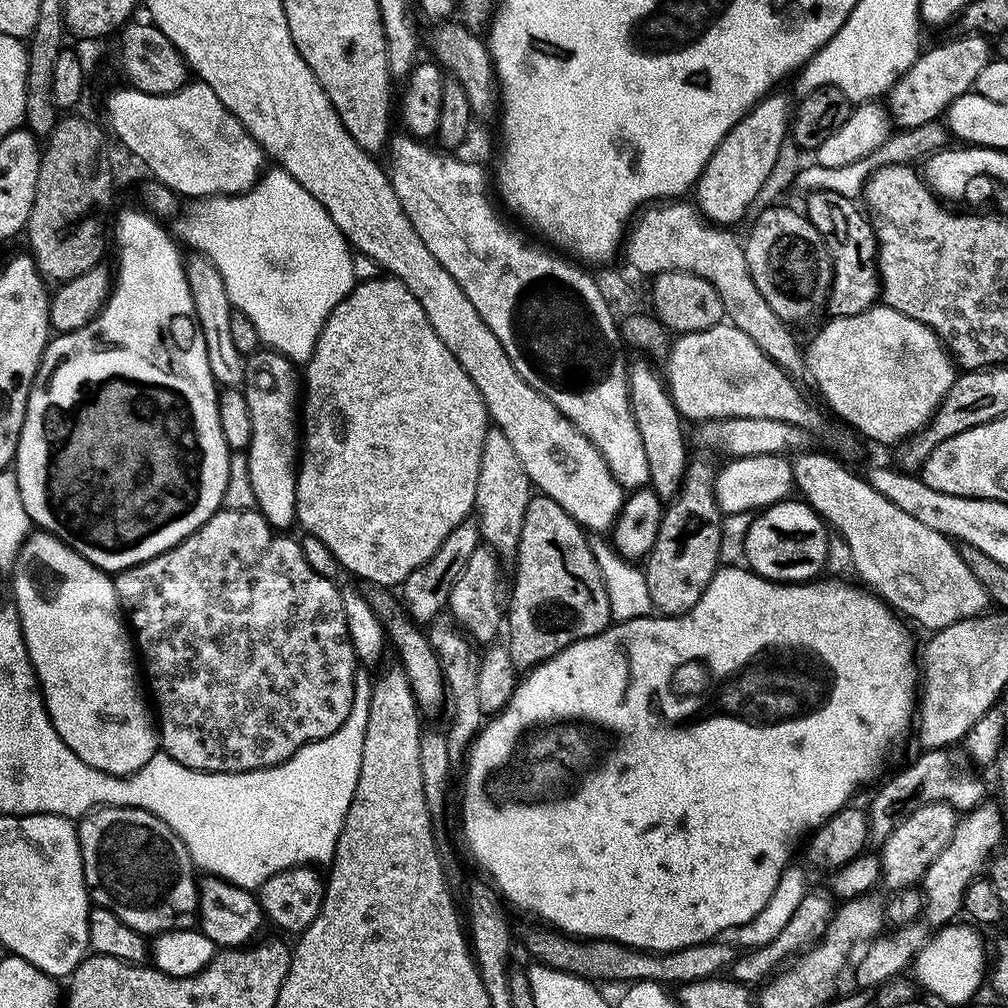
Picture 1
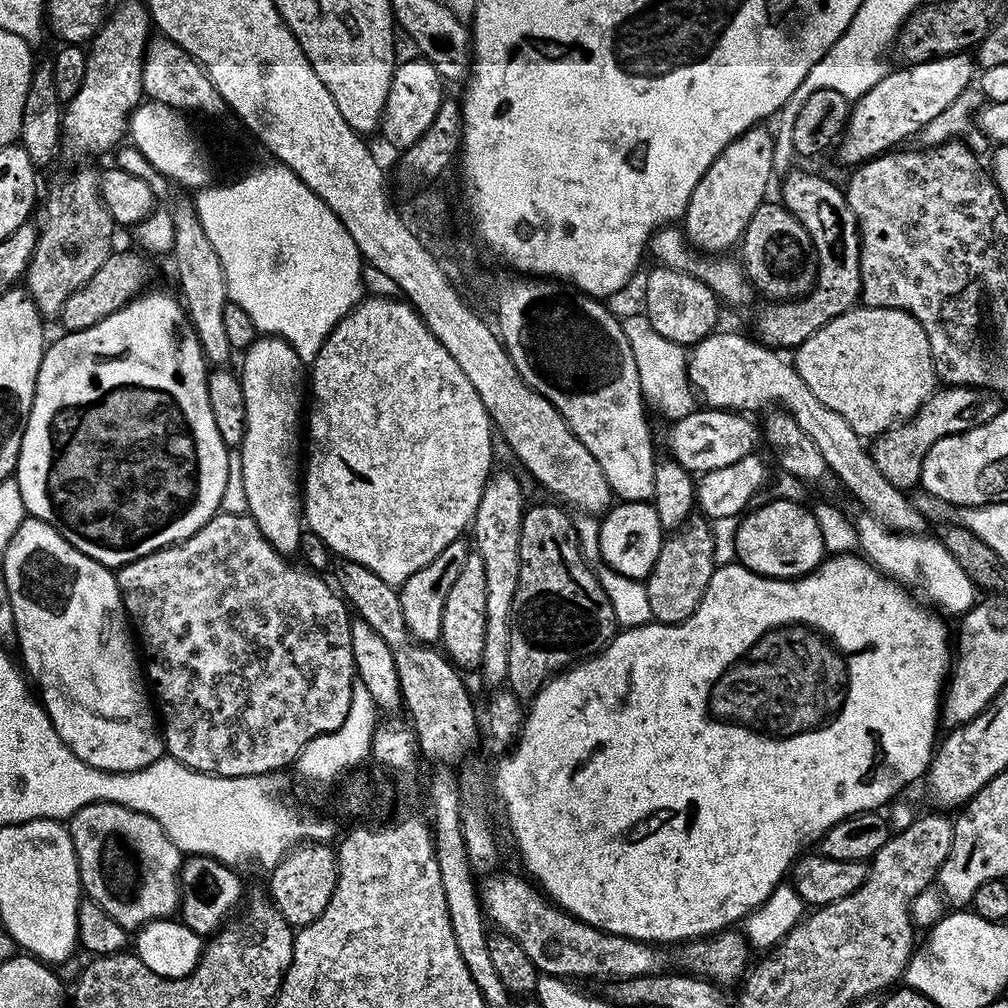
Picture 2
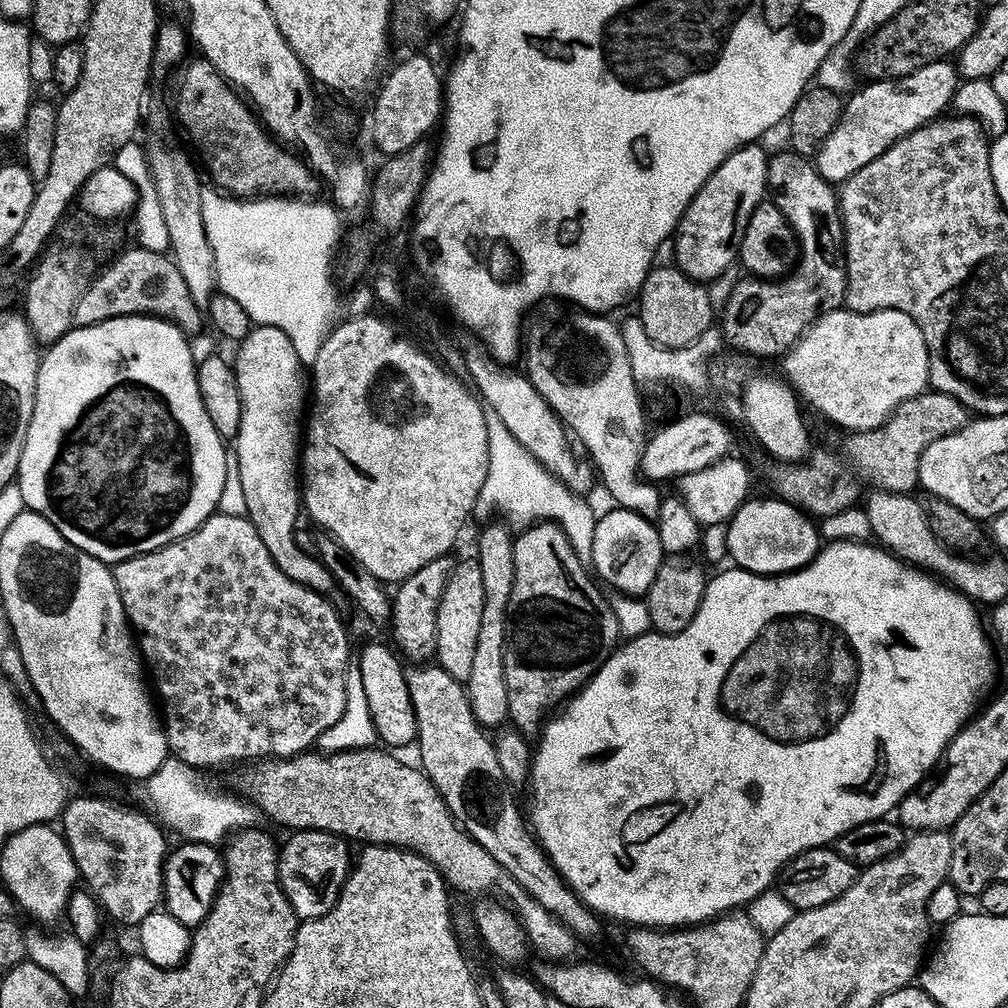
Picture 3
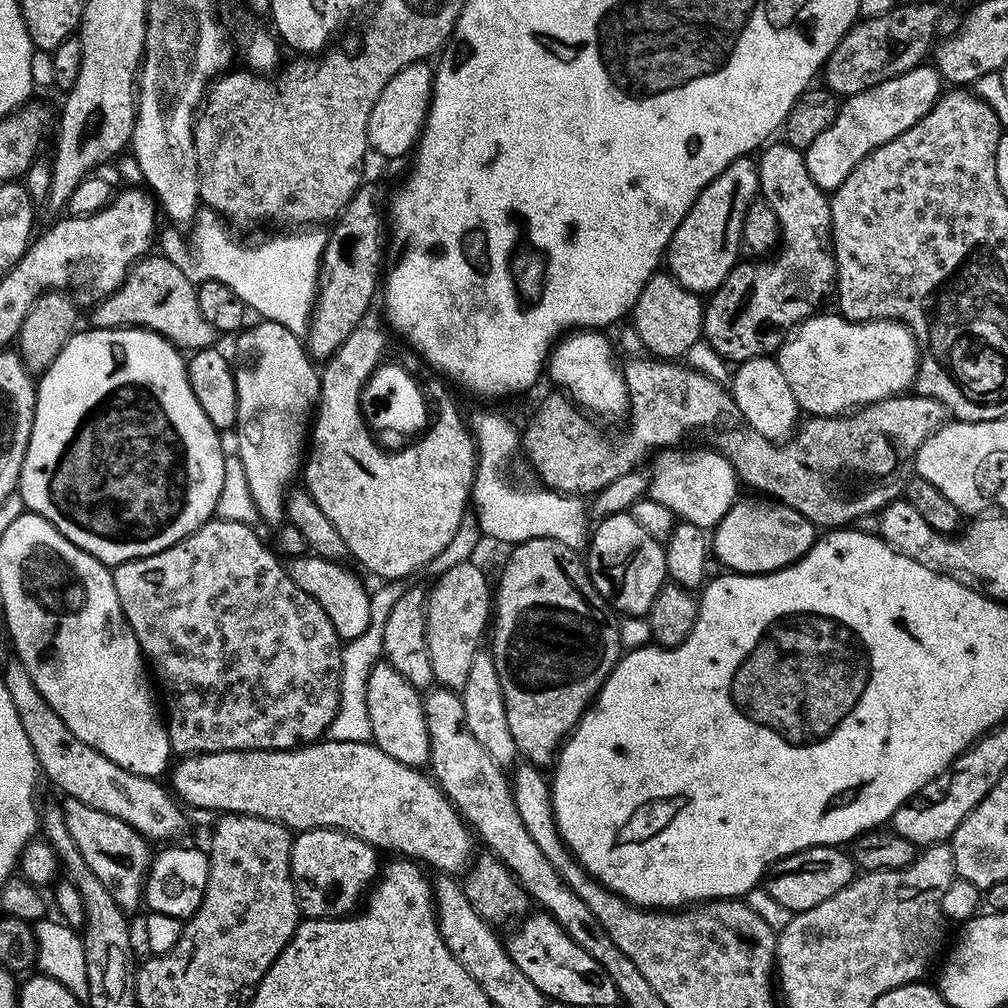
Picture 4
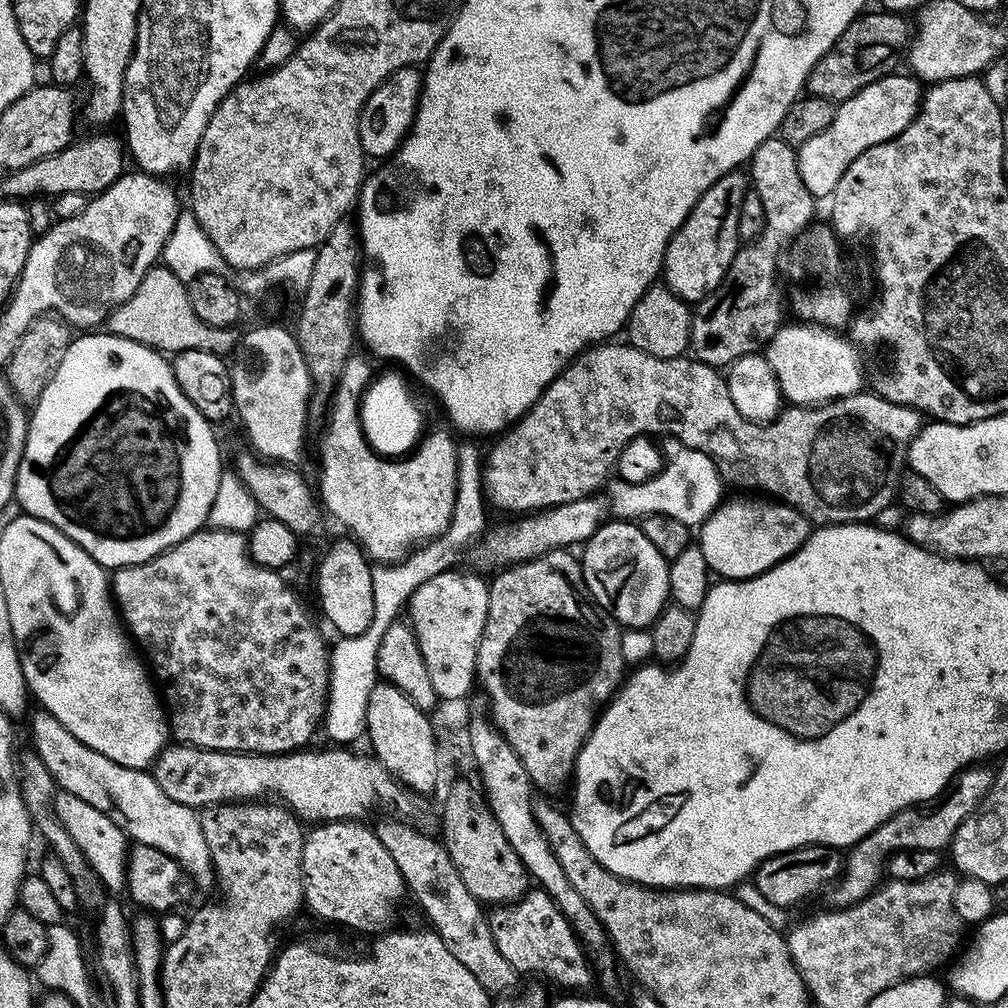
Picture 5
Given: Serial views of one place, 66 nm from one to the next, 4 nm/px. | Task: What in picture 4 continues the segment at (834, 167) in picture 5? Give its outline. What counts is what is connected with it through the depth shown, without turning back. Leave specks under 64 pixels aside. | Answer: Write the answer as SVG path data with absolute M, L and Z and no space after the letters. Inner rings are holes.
M921 66L910 70L901 76L895 76L872 88L862 90L858 94L847 97L841 103L838 114L810 146L803 149L806 170L810 170L810 178L822 191L826 193L835 192L842 182L878 146L898 138L914 122L918 122L936 104L936 99L942 95L942 77L935 67Z

